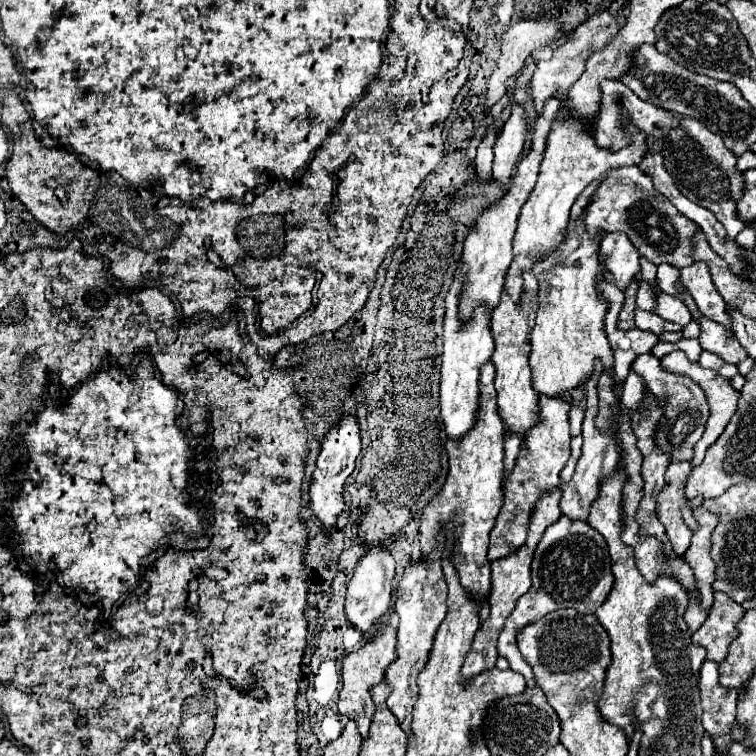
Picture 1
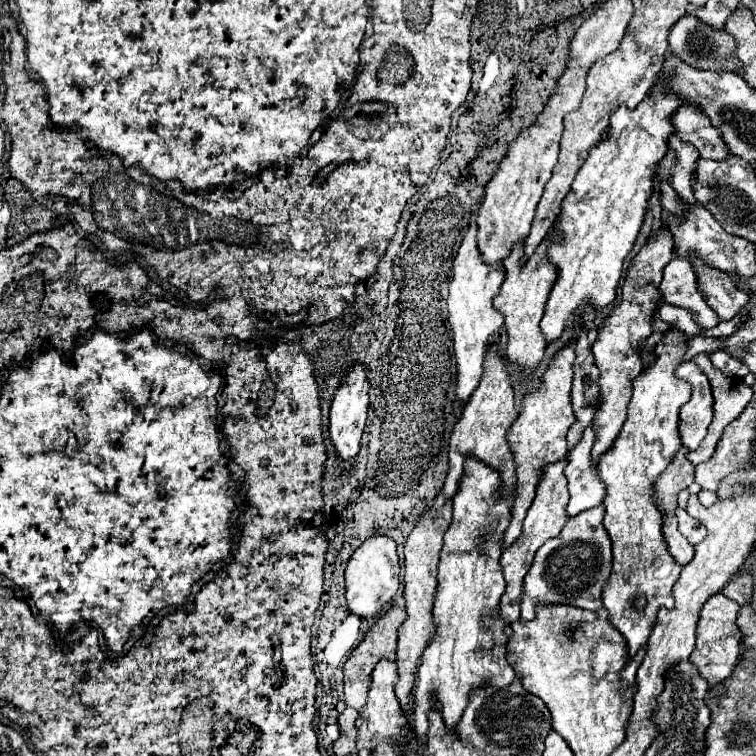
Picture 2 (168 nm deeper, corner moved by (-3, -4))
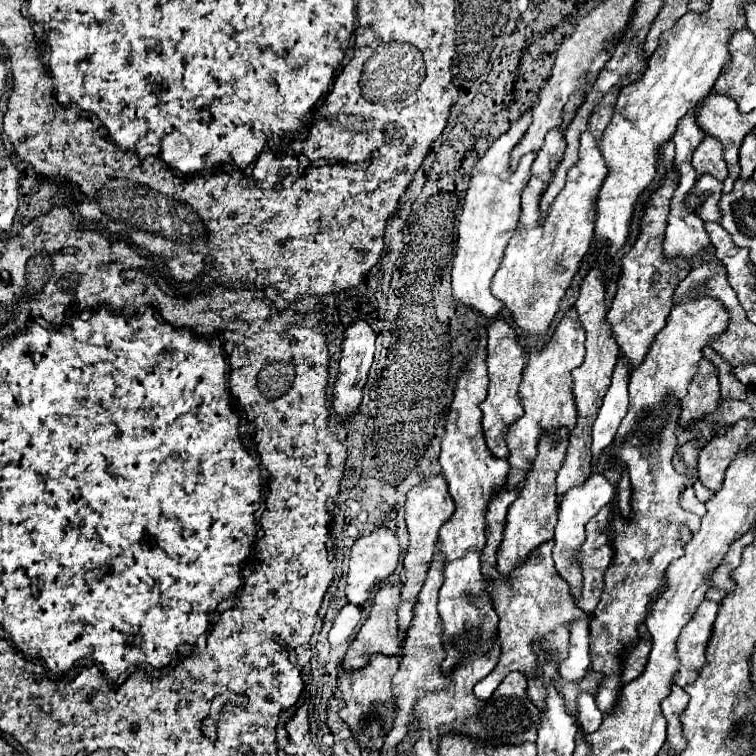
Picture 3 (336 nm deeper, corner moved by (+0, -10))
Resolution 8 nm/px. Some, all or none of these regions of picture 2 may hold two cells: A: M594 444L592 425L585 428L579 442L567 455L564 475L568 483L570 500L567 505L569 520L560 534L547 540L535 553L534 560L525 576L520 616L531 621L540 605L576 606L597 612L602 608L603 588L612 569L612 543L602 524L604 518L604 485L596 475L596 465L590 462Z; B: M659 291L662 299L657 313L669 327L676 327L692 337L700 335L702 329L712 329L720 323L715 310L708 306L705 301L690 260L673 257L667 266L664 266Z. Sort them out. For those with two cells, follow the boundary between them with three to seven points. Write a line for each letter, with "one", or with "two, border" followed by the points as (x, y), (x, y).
A: two, border (600, 504), (583, 509), (570, 517)
B: two, border (661, 301), (664, 300), (679, 308), (686, 309), (701, 329)

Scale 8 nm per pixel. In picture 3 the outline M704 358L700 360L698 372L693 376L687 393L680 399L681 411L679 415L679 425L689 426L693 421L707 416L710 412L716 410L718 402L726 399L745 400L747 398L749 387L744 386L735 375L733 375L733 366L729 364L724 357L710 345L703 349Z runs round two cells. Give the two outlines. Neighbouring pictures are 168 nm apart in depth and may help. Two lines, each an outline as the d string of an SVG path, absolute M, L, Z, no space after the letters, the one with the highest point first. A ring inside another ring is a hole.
M710 345L703 349L704 356L710 360L718 370L718 380L721 388L720 400L747 398L749 387L744 386L735 375L733 375L733 366L729 364L724 357Z
M704 357L700 360L698 372L690 381L687 393L680 399L679 425L692 425L693 421L716 410L720 395L718 370L710 360Z

